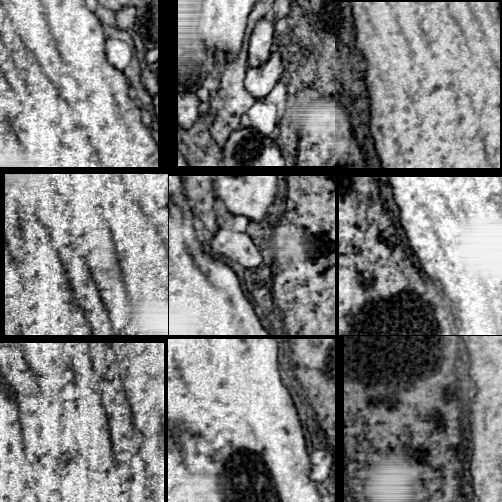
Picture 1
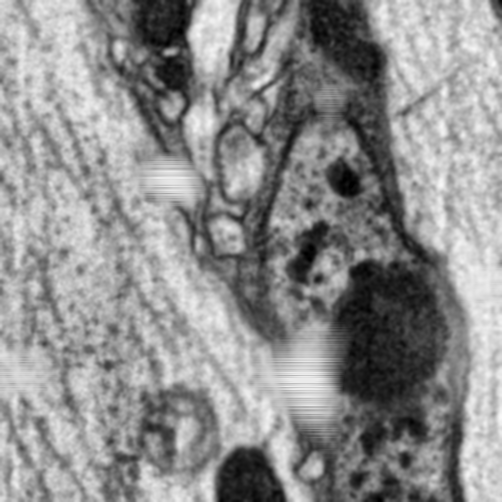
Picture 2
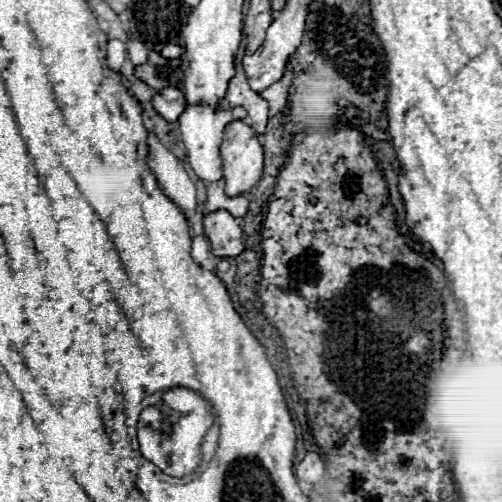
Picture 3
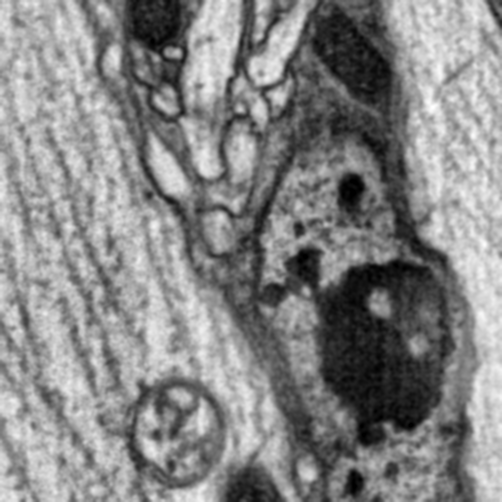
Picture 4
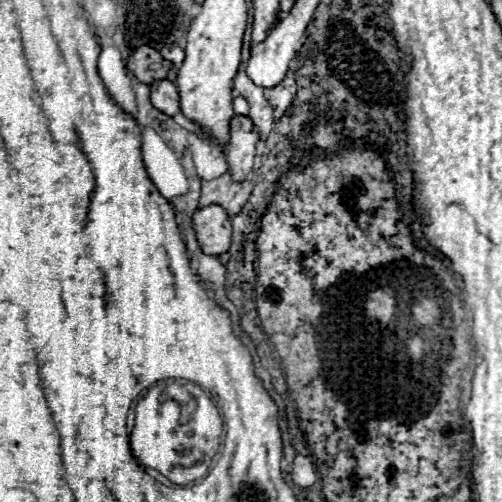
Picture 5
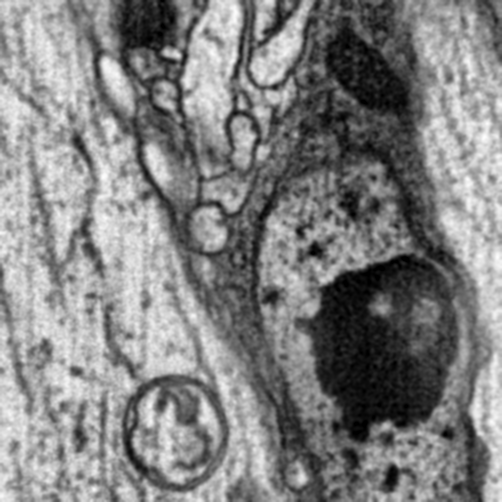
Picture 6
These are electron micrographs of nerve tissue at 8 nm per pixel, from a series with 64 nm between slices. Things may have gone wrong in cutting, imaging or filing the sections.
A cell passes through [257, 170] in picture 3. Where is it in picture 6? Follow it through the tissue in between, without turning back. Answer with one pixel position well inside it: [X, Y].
[245, 134]

